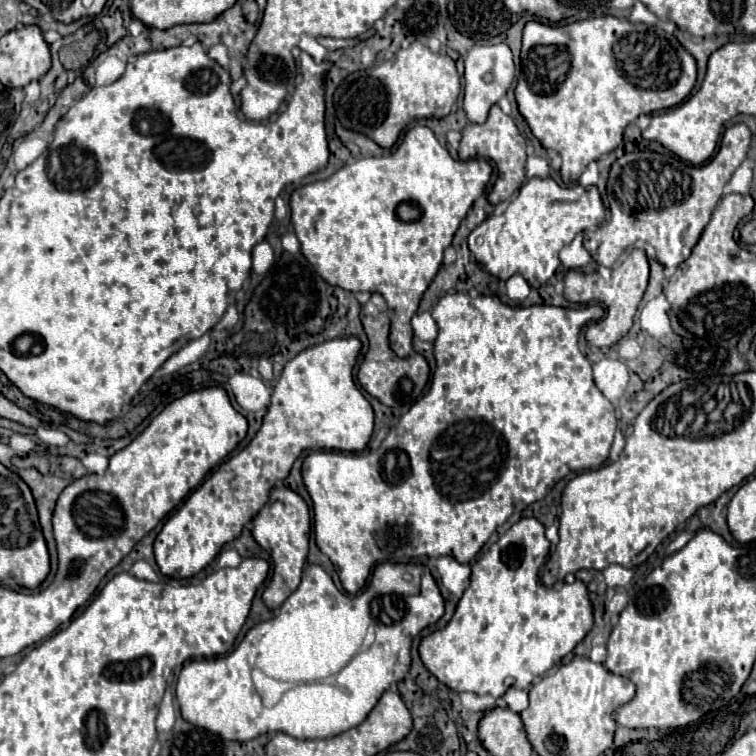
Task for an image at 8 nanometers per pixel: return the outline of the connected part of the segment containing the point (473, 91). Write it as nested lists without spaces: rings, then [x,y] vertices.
[[[498,43],[498,45],[482,45],[475,44],[466,59],[464,59],[464,111],[466,117],[472,123],[482,123],[488,117],[488,111],[492,105],[499,105],[502,112],[512,117],[516,127],[524,137],[526,137],[526,151],[528,157],[542,157],[546,159],[549,165],[549,158],[547,151],[540,145],[539,141],[532,135],[525,119],[522,117],[518,110],[518,106],[514,96],[507,95],[514,79],[516,68],[514,61],[512,61],[512,51],[506,43]]]

